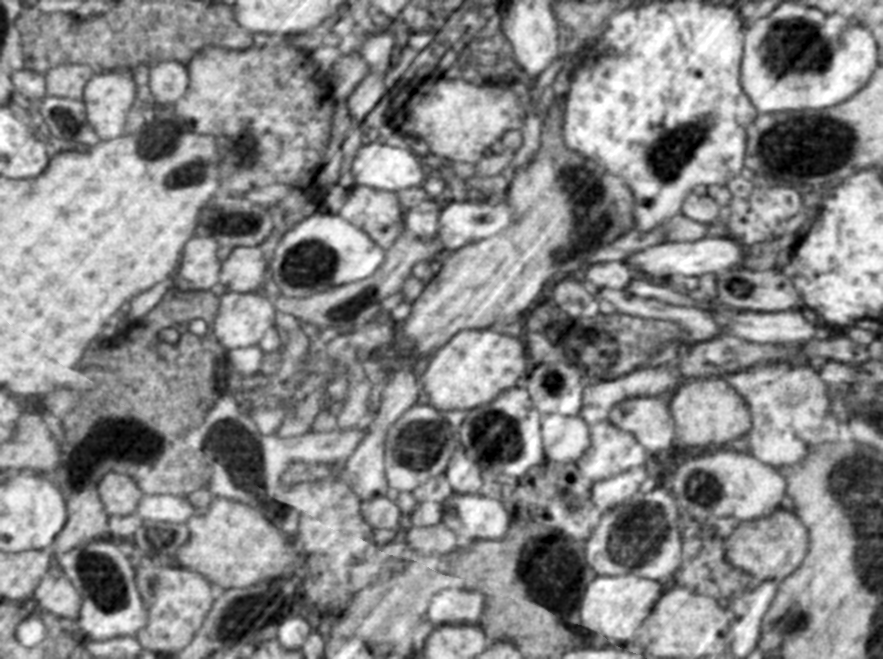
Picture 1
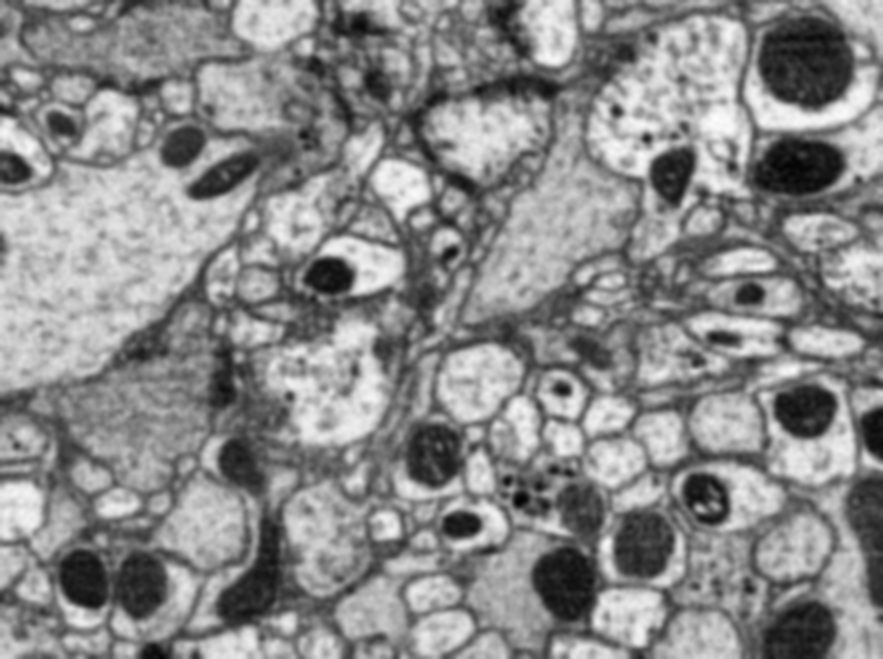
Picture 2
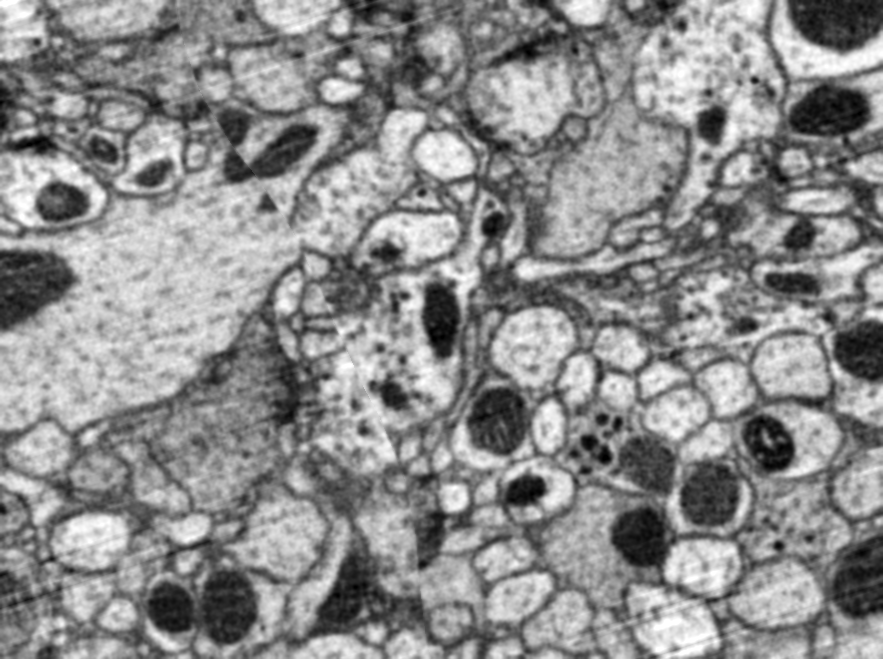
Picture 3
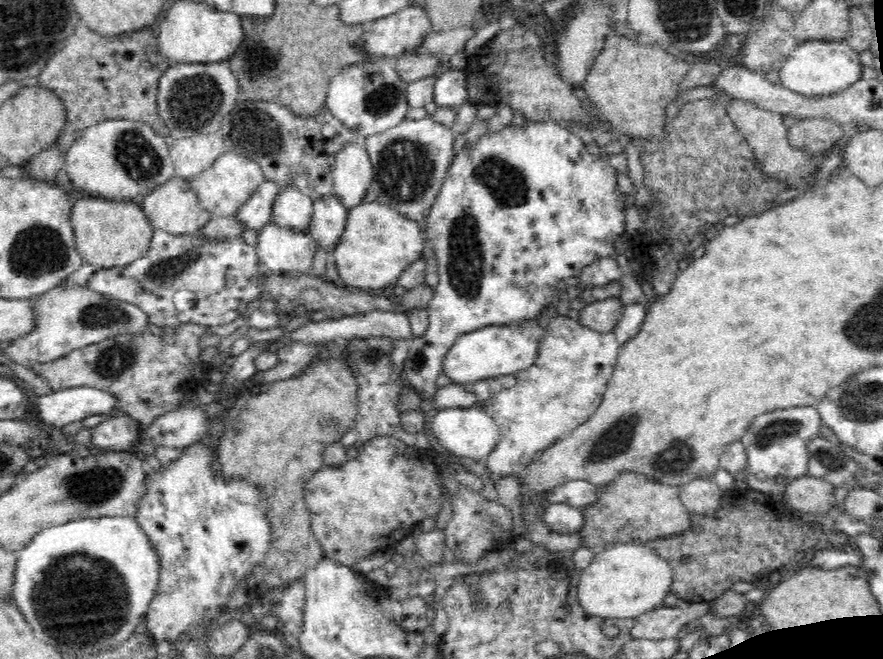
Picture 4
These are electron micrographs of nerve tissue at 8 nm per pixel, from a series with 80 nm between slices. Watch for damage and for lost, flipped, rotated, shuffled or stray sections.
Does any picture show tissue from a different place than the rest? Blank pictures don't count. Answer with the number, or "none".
none

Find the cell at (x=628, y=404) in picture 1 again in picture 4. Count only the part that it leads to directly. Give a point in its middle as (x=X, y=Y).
(x=173, y=206)

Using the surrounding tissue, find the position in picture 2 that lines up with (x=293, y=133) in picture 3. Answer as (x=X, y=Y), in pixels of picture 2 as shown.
(x=251, y=153)

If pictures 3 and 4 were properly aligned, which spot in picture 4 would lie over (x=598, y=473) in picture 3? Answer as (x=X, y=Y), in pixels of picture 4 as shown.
(x=302, y=121)

